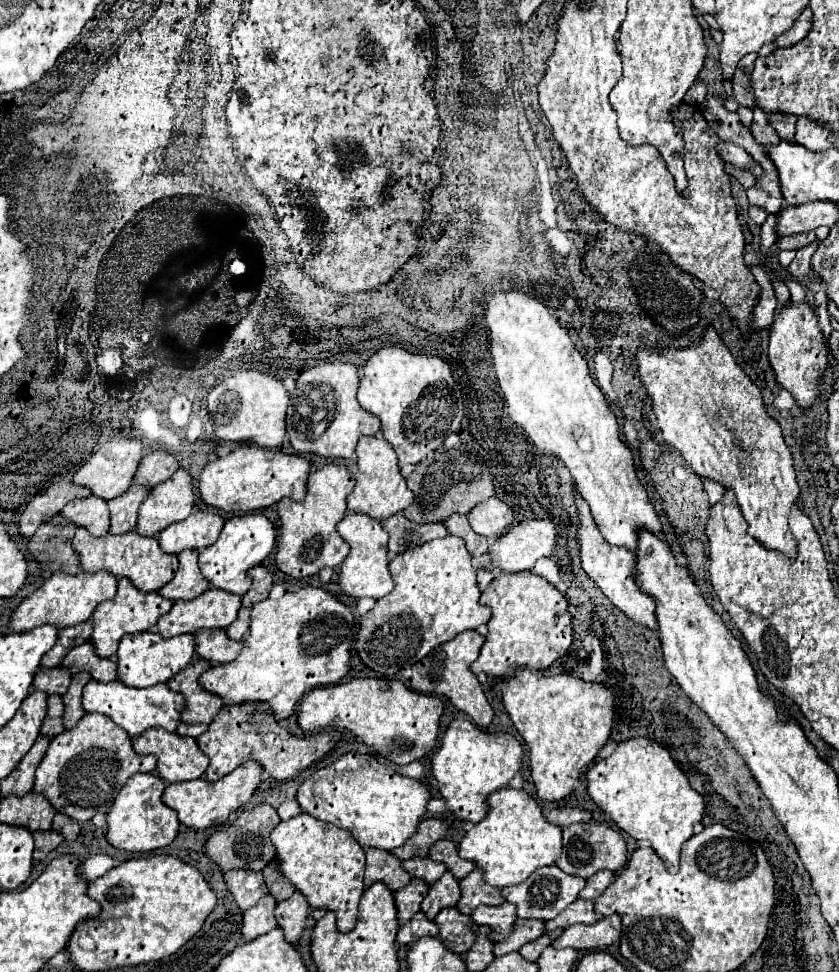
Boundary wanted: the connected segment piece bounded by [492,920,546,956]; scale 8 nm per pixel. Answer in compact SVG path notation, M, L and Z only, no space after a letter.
M518 920L518 924L514 924L510 936L500 940L500 942L496 942L492 952L494 952L494 956L504 956L508 952L518 952L526 942L536 940L544 932L546 930L544 930L542 920Z

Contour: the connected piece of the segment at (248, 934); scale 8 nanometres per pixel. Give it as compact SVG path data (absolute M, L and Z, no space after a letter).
M268 894L266 898L258 900L256 906L252 906L250 910L246 910L242 914L240 932L242 932L242 938L246 942L250 942L250 940L254 940L254 938L258 938L258 936L262 936L262 934L266 934L266 932L276 928L274 914L272 914L274 908L276 908L276 900Z

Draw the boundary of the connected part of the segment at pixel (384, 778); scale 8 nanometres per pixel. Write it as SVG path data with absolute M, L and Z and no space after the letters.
M348 752L326 768L316 770L296 794L302 812L348 830L362 848L374 846L380 850L394 850L414 836L414 828L426 814L428 798L430 790L422 782L400 776L384 758L358 752Z

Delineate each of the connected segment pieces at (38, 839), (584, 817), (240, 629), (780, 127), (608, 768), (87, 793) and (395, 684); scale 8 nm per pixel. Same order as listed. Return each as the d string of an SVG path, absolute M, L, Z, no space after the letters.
M34 832L34 860L44 860L62 840L58 832Z
M556 808L546 816L546 820L550 824L566 828L566 826L576 824L576 822L590 822L592 814L586 810L580 810L580 808Z
M240 608L238 612L238 618L226 628L226 636L230 640L242 640L244 634L246 634L246 628L248 628L248 622L250 620L250 608Z
M769 114L770 124L776 130L781 140L795 143L793 139L796 132L797 117L791 114Z
M632 738L626 742L618 742L616 750L608 758L604 758L604 760L592 764L592 768L588 768L586 780L588 796L594 800L594 804L602 812L606 812L618 824L620 830L624 830L626 834L630 834L636 840L648 840L652 844L654 852L664 860L664 866L672 874L676 874L680 848L694 834L692 832L694 824L698 824L702 820L704 800L696 790L690 788L688 778L682 774L682 770L670 758L668 750L648 738Z
M84 714L72 728L58 734L44 754L36 770L34 792L48 798L48 802L76 822L86 822L96 814L106 814L114 796L122 790L126 780L138 772L152 772L156 768L154 756L138 756L132 750L132 740L106 716Z
M354 678L350 682L310 690L298 704L298 724L306 734L326 728L346 728L378 756L402 766L434 752L442 712L444 704L438 696L414 692L400 680Z

